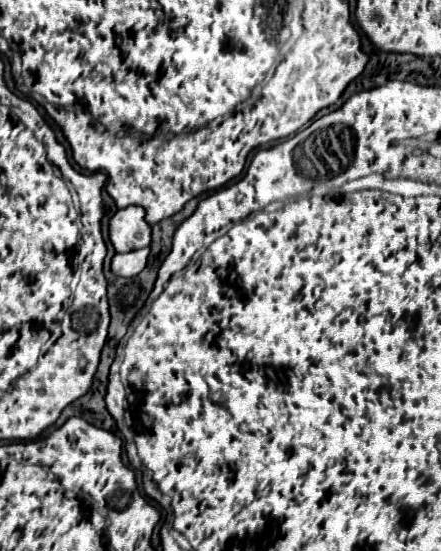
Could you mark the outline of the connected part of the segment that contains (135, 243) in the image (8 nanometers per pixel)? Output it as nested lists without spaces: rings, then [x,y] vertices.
[[[125,207],[109,219],[109,241],[115,253],[127,253],[133,249],[149,247],[151,227],[145,223],[145,209]]]

